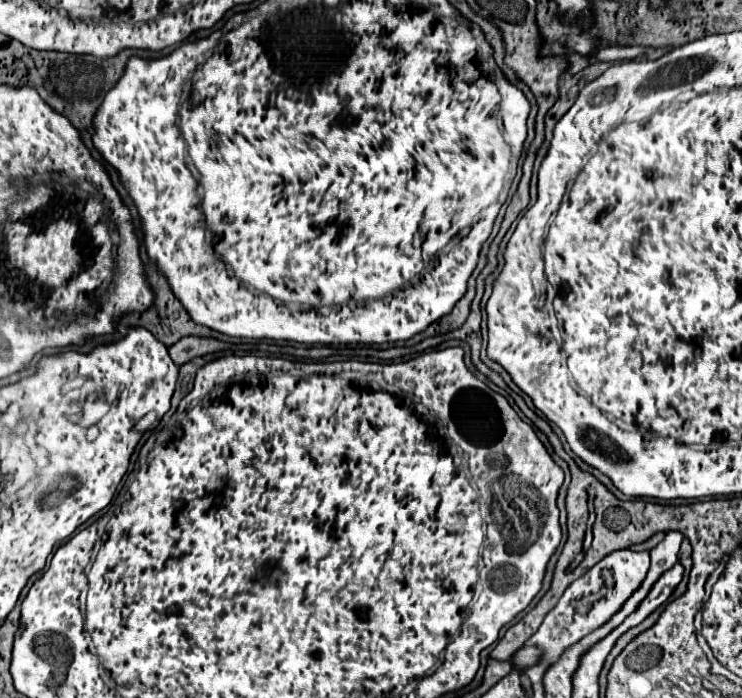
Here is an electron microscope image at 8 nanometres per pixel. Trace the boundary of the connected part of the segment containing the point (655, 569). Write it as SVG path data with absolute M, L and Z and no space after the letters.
M669 531L665 535L665 539L651 549L651 569L647 573L647 579L643 581L647 587L653 585L653 581L657 581L669 567L673 567L679 561L679 547L681 547L683 535L677 531Z

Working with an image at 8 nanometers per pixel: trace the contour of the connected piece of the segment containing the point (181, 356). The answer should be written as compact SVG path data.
M183 337L181 341L177 341L175 345L169 347L169 355L173 357L173 361L177 365L183 365L199 355L207 355L207 353L215 353L219 351L223 345L217 339L211 337Z

